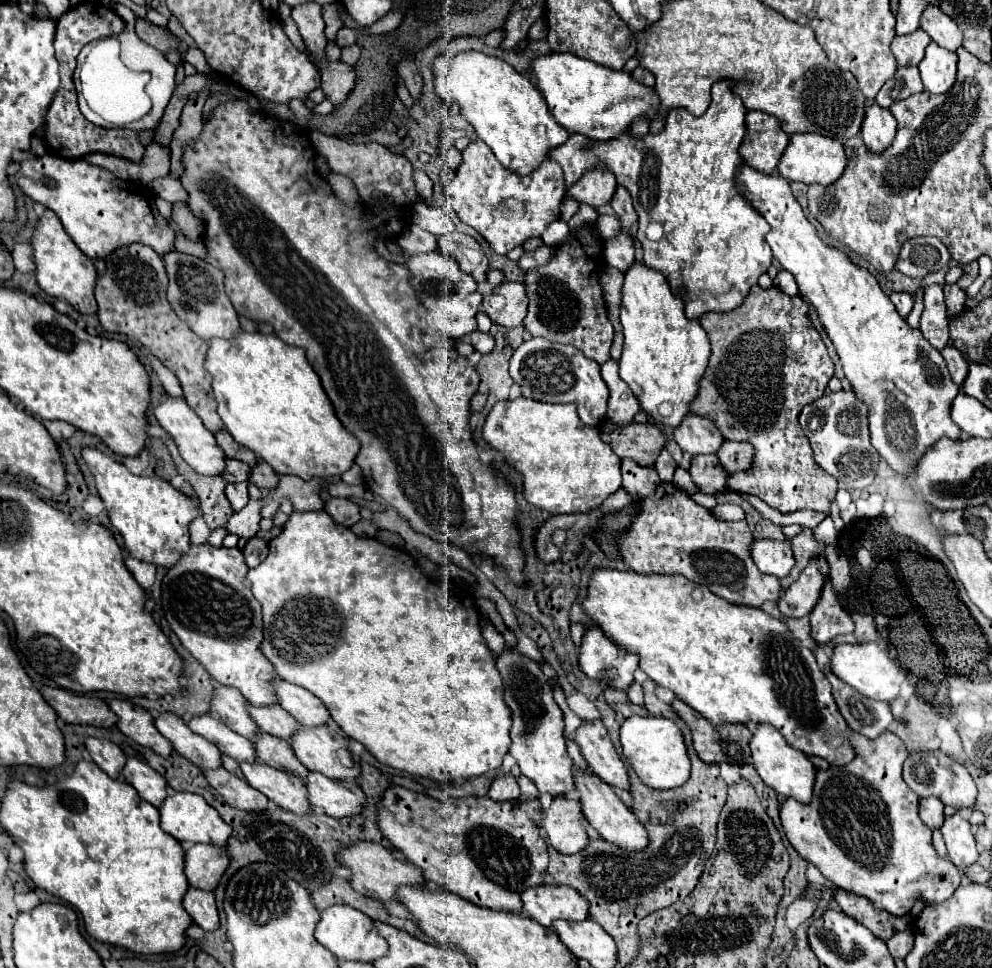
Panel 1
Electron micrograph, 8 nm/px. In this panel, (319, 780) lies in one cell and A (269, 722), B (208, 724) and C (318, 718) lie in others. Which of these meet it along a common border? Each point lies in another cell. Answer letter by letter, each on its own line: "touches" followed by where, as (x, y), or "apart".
A: apart
B: apart
C: apart

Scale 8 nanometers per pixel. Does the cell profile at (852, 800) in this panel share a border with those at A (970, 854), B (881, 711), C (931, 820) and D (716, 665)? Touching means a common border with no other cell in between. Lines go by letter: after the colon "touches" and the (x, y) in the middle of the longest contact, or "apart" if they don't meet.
A: touches (951, 862)
B: touches (868, 737)
C: touches (920, 819)
D: touches (852, 752)

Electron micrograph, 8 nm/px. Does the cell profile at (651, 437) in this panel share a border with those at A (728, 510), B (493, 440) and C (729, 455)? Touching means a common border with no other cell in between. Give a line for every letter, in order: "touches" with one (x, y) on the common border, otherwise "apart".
A: apart
B: touches (609, 445)
C: apart

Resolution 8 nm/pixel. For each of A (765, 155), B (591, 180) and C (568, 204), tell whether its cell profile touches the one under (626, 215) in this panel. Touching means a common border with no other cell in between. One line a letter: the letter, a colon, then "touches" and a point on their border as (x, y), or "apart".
A: apart
B: touches (613, 194)
C: apart

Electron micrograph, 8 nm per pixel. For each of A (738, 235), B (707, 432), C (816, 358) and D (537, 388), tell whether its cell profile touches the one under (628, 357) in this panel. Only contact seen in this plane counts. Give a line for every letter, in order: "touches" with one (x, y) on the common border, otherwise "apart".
A: touches (672, 289)
B: touches (680, 421)
C: touches (707, 364)
D: apart

